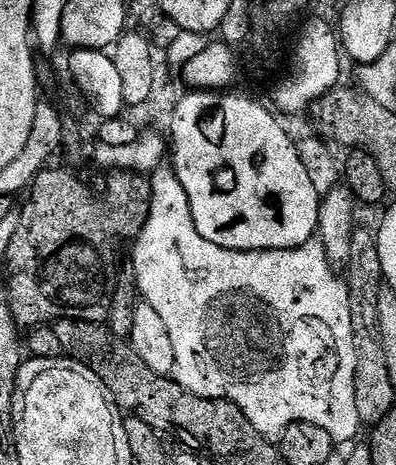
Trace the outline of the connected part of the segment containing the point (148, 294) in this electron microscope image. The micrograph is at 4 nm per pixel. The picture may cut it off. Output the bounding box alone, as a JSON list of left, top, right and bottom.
[133,167,361,443]

